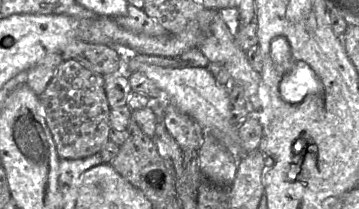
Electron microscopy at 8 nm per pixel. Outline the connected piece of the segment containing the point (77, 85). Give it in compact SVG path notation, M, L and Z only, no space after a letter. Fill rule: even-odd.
M64 60L39 99L60 159L83 159L99 154L104 143L109 140L111 129L111 109L103 75L88 70L76 60Z

